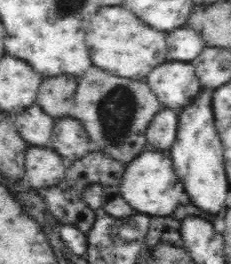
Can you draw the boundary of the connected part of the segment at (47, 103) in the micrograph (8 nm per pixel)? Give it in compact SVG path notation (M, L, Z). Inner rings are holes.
M55 76L43 80L37 94L37 104L51 116L67 116L73 106L77 82L69 76Z

